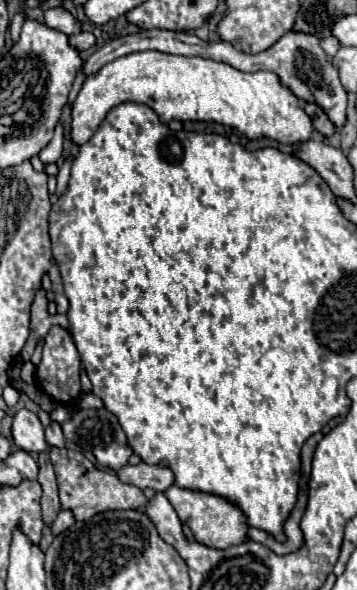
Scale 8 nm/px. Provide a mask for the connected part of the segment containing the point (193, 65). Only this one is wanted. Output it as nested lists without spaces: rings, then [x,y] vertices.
[[[158,50],[134,52],[108,62],[96,76],[84,80],[72,106],[72,142],[84,144],[98,130],[106,114],[124,102],[150,106],[160,122],[194,120],[218,122],[240,130],[250,140],[272,138],[284,144],[300,144],[312,138],[312,118],[300,108],[298,96],[286,88],[274,72],[240,72],[230,64],[172,56]]]

